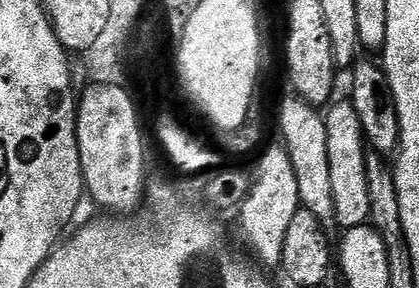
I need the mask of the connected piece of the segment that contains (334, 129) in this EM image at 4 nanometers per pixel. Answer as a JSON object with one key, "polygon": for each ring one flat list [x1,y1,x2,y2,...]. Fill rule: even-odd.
{"polygon":[[334,101,328,107,324,115,327,128,327,156,331,160,331,192,335,195,335,222,336,225,341,225,342,231,347,231,356,226,366,225,371,212,371,192,367,192,367,164,365,163,367,143,352,101,336,102]]}

